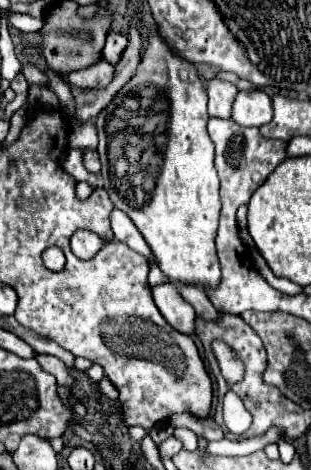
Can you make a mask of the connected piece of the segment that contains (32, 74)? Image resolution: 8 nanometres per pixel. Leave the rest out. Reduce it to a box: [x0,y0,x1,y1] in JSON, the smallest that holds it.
[22,63,49,86]

